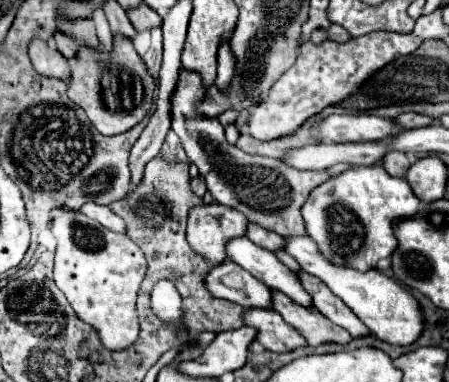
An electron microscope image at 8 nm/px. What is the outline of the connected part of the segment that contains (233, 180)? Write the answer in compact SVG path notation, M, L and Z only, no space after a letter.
M180 69L180 87L176 87L176 95L172 95L172 129L180 137L188 159L198 167L200 177L206 181L214 203L232 207L244 213L250 223L258 223L260 227L282 237L306 235L300 209L306 203L310 191L320 183L326 183L330 175L326 171L300 171L272 157L248 155L236 145L230 145L218 119L196 117L194 109L196 103L204 99L204 91L206 87L200 85L200 75L192 75L190 71Z

